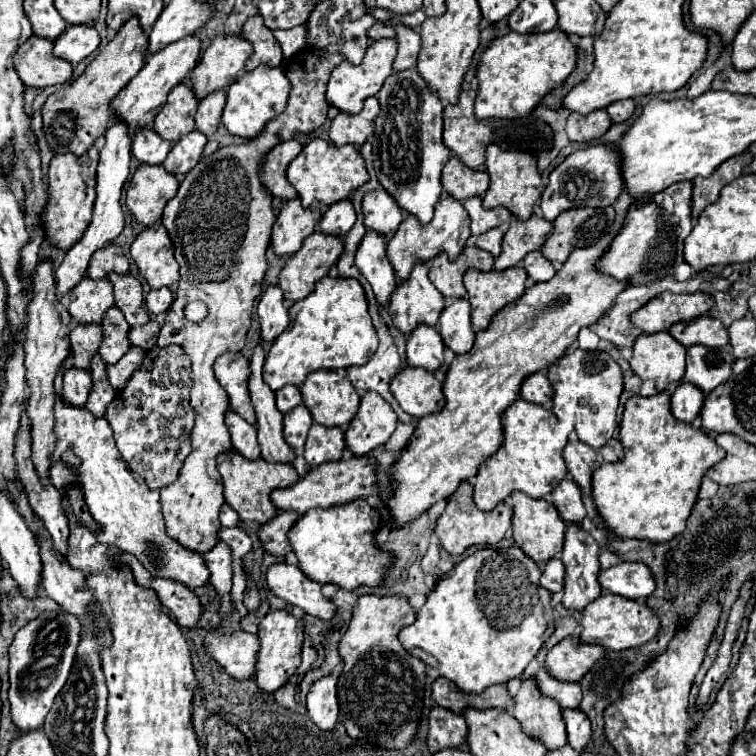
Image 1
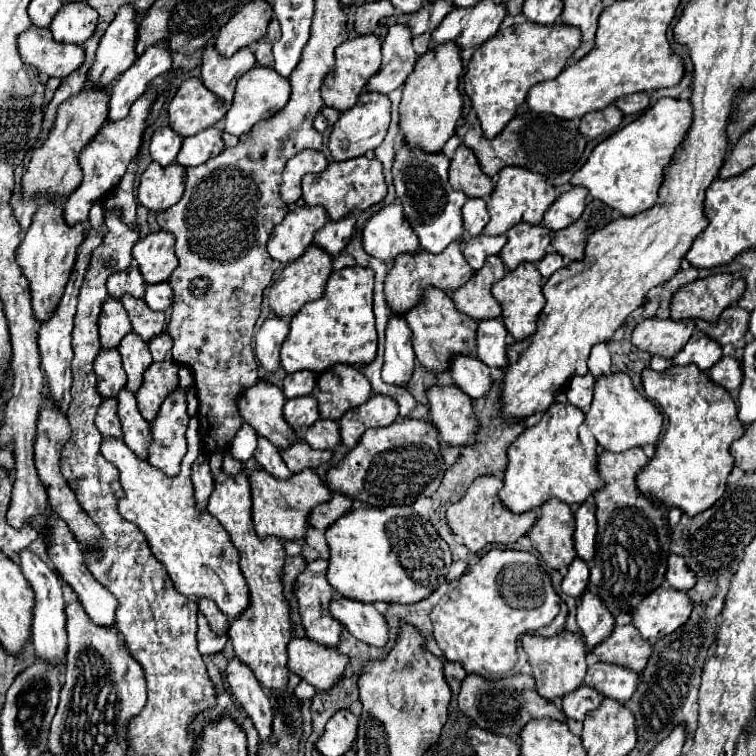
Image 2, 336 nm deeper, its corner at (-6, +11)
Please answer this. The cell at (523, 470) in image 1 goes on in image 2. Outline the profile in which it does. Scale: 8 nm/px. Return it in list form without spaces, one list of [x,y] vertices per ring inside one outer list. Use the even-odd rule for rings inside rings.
[[[592,374],[574,376],[566,388],[570,404],[554,402],[544,412],[542,420],[526,428],[508,448],[508,468],[504,476],[504,488],[500,490],[500,500],[514,514],[540,508],[550,498],[562,500],[566,504],[582,504],[594,492],[604,488],[604,480],[598,474],[596,447],[600,444],[586,424],[586,414],[584,420],[584,412],[588,412],[592,404],[594,382],[596,378]]]

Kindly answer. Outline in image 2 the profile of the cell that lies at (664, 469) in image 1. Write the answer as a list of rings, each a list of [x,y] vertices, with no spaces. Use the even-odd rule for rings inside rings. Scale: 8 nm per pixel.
[[[722,356],[708,374],[696,368],[696,364],[672,366],[664,372],[646,368],[642,372],[646,396],[652,398],[668,416],[668,428],[664,438],[656,444],[656,456],[640,472],[638,484],[650,498],[660,500],[668,508],[678,506],[688,516],[708,510],[724,494],[728,474],[734,468],[734,458],[728,448],[746,430],[738,420],[738,406],[728,394],[728,390],[734,392],[742,384],[740,358]]]

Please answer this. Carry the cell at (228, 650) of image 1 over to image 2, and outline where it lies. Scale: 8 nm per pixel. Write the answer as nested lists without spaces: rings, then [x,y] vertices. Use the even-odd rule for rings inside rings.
[[[294,638],[288,644],[288,668],[316,690],[334,688],[350,666],[350,658],[336,648],[326,648],[308,638]]]

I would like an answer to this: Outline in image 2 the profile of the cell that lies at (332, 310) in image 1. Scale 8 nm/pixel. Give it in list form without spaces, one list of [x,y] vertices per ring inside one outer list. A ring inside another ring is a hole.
[[[352,266],[352,268],[334,270],[326,282],[324,294],[318,300],[306,302],[292,316],[290,332],[280,352],[282,366],[288,372],[282,388],[286,398],[298,398],[310,394],[316,384],[316,374],[322,374],[332,364],[354,366],[354,364],[368,364],[376,358],[372,288],[374,288],[374,276],[372,270],[368,268]]]

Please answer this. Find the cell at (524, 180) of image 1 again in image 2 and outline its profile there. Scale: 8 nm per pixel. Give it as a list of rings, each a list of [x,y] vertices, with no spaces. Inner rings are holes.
[[[508,166],[502,168],[498,174],[498,182],[496,188],[488,200],[488,212],[490,212],[490,222],[484,228],[484,234],[488,236],[500,236],[506,234],[512,226],[516,226],[518,222],[528,222],[528,224],[540,224],[544,212],[554,204],[556,200],[556,192],[548,194],[550,186],[548,180],[540,174],[534,174],[526,168],[518,168],[518,166]]]

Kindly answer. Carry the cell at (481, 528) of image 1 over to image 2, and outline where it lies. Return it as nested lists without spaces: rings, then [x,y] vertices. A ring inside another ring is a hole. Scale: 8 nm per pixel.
[[[480,476],[470,484],[468,492],[464,494],[464,498],[458,500],[456,504],[452,504],[448,508],[448,512],[446,512],[452,532],[462,538],[464,546],[470,552],[478,552],[486,544],[514,544],[538,520],[534,510],[524,512],[524,514],[510,512],[498,498],[500,488],[502,488],[502,480],[500,478],[496,478],[496,476]]]

